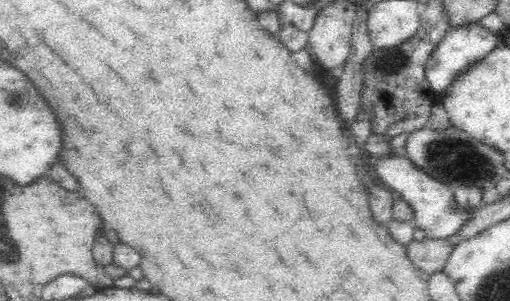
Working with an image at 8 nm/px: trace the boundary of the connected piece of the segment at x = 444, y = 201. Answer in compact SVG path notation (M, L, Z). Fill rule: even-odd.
M407 156L391 157L385 161L378 161L375 169L385 186L398 191L402 195L401 197L413 206L413 210L417 214L414 219L415 226L422 228L426 237L451 239L458 236L477 217L477 213L487 205L483 199L481 203L475 203L475 205L473 203L465 203L465 205L459 203L453 185L427 175L427 171L421 170Z

